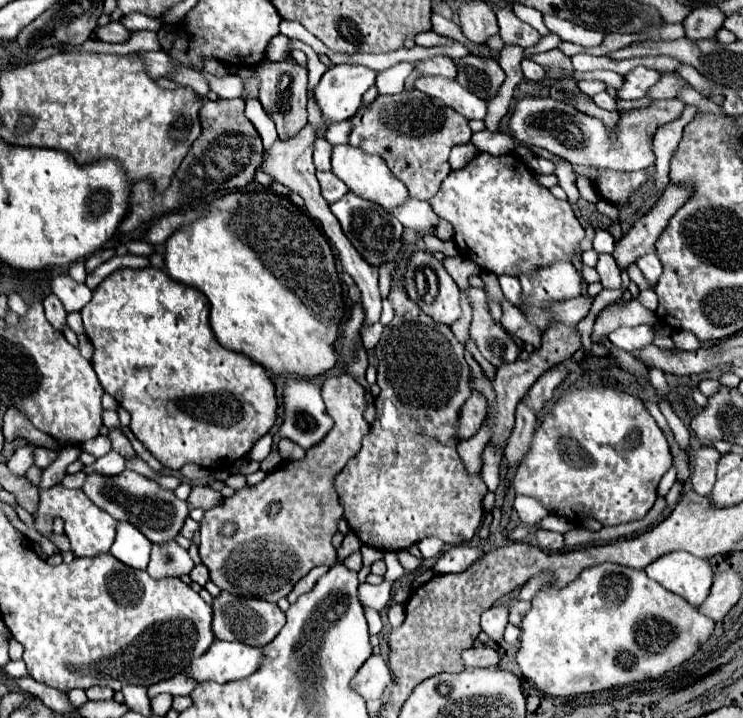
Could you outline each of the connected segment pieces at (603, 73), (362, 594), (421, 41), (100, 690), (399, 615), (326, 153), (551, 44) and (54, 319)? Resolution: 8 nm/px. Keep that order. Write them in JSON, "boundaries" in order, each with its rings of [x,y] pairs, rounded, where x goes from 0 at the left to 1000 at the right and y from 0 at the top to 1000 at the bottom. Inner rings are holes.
{"boundaries":[[[[805,97],[789,102],[773,102],[775,111],[806,111],[816,117],[818,121],[826,123],[832,127],[840,114],[838,106],[820,97]],[[778,103],[778,104],[777,104]]],[[[515,806],[513,815],[489,812],[483,815],[483,837],[489,845],[502,845],[513,851],[526,834],[526,820],[529,820],[529,809],[521,809],[521,806]]],[[[583,42],[568,45],[559,50],[557,58],[567,65],[584,65],[611,60],[612,56],[604,52],[590,49]]],[[[133,954],[117,960],[117,971],[120,971],[122,976],[133,976],[133,974],[152,974],[152,965],[155,965],[152,960],[147,960],[147,957],[133,957]]],[[[528,841],[522,847],[522,864],[528,873],[537,873],[545,861],[545,845],[540,841]]],[[[429,191],[429,199],[424,199],[424,233],[427,238],[445,238],[445,202],[440,194]]],[[[739,46],[736,52],[731,52],[731,54],[725,57],[725,65],[720,65],[717,71],[707,68],[707,77],[712,77],[712,74],[728,74],[728,71],[739,71],[739,68],[747,68],[747,65],[752,65],[752,60],[758,60],[758,54],[755,54],[755,52],[750,52],[747,46]]],[[[69,408],[69,411],[61,414],[58,428],[61,428],[61,439],[63,439],[66,450],[69,450],[74,458],[82,458],[82,455],[87,453],[87,439],[90,439],[87,430],[85,430],[85,425],[82,425],[82,419]]]]}

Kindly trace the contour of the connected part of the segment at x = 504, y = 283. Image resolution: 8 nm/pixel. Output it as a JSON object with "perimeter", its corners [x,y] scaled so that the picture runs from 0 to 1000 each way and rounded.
{"perimeter":[[[674,383],[672,386],[672,394],[674,394],[674,403],[677,403],[677,411],[685,422],[701,428],[707,425],[704,419],[704,405],[701,405],[701,397],[699,397],[699,389],[696,386],[688,386],[688,383]]]}

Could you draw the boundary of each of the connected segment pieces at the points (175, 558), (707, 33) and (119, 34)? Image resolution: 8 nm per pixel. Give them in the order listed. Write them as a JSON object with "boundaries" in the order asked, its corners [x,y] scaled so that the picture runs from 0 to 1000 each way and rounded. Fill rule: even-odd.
{"boundaries":[[[[236,753],[223,766],[217,765],[214,758],[206,758],[198,798],[209,806],[217,804],[244,804],[252,801],[260,792],[260,781],[254,770],[241,762]],[[225,770],[225,773],[223,773]]],[[[946,7],[930,15],[930,21],[919,29],[925,54],[941,57],[962,52],[965,43],[973,38],[976,18],[965,7]]],[[[147,32],[141,38],[131,38],[128,46],[136,57],[144,57],[144,60],[166,60],[176,52],[176,43],[166,32]]]]}

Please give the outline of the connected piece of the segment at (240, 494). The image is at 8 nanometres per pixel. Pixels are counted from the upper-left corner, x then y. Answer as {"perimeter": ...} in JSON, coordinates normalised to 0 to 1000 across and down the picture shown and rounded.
{"perimeter":[[[456,522],[435,533],[435,558],[440,575],[448,581],[451,592],[437,606],[432,617],[419,623],[405,642],[392,642],[381,653],[359,659],[357,670],[341,678],[322,681],[314,692],[300,695],[292,706],[281,709],[271,726],[271,756],[268,773],[273,787],[281,792],[284,809],[322,831],[346,831],[362,840],[373,840],[378,831],[386,831],[394,815],[410,804],[427,787],[451,787],[454,770],[445,759],[445,748],[454,740],[454,726],[462,717],[456,689],[451,684],[451,664],[478,636],[486,625],[486,611],[497,603],[497,589],[489,581],[491,572],[491,542],[472,525]]]}

